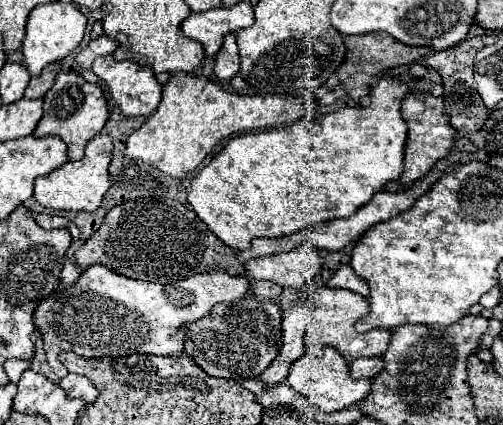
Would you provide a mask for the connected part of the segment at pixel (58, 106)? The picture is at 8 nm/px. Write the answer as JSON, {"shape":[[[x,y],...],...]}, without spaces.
{"shape":[[[61,62],[49,64],[37,78],[31,78],[29,86],[25,88],[25,98],[43,98],[43,118],[37,124],[37,128],[33,130],[33,136],[37,136],[37,138],[59,136],[67,144],[69,160],[77,160],[83,156],[85,144],[101,132],[101,128],[105,126],[105,122],[109,118],[109,112],[107,112],[105,96],[97,84],[87,82],[83,76],[79,76],[75,72],[59,72],[59,68],[61,68]]]}

